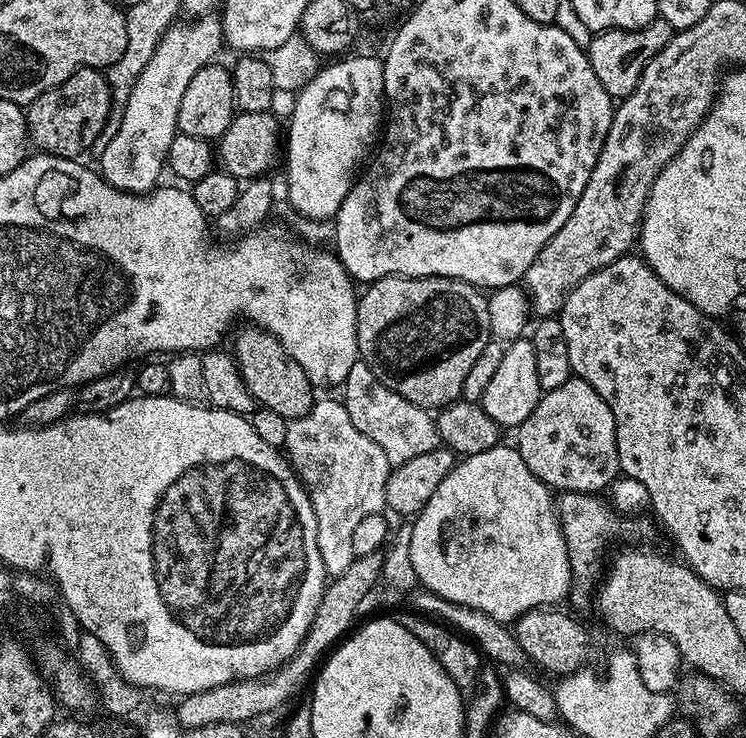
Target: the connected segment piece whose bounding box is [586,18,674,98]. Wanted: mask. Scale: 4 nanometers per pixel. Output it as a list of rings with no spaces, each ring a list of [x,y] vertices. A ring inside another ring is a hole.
[[[661,18],[652,20],[645,28],[608,28],[605,32],[595,33],[586,49],[588,61],[609,96],[623,98],[630,95],[634,86],[638,86],[638,78],[642,78],[647,63],[670,42],[673,33],[672,26]]]

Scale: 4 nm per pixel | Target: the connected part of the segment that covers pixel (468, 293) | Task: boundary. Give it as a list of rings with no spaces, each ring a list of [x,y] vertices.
[[[387,276],[373,280],[356,302],[356,350],[359,359],[386,387],[402,394],[419,408],[439,410],[461,399],[462,382],[474,366],[482,346],[492,336],[490,310],[485,293],[477,285],[445,276]]]

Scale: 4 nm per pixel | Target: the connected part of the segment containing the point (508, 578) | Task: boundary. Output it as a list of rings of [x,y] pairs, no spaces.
[[[497,446],[482,454],[466,456],[459,462],[453,463],[450,474],[446,474],[446,478],[442,478],[441,484],[438,485],[438,490],[434,490],[434,494],[430,494],[430,502],[426,502],[426,506],[411,521],[410,562],[414,562],[414,574],[417,581],[427,591],[446,598],[446,602],[454,602],[474,610],[482,610],[482,614],[490,614],[490,618],[501,622],[515,622],[523,612],[529,612],[531,608],[559,605],[559,600],[567,594],[568,588],[570,592],[573,587],[572,567],[568,557],[566,538],[560,529],[560,518],[556,515],[556,500],[553,489],[538,479],[530,470],[530,466],[526,466],[526,462],[522,462],[520,451],[512,446],[504,447]]]

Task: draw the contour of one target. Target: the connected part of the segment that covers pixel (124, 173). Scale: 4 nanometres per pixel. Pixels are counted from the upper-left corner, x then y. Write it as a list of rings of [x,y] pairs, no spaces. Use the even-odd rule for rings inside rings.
[[[219,15],[197,16],[185,21],[185,24],[176,22],[165,29],[152,57],[134,82],[134,90],[130,90],[118,134],[108,136],[108,145],[100,152],[98,172],[112,188],[147,194],[161,183],[160,171],[165,171],[170,142],[178,134],[178,106],[182,103],[182,94],[186,94],[190,78],[194,78],[200,68],[213,63],[219,57],[216,55],[220,48],[225,47],[224,21]]]

